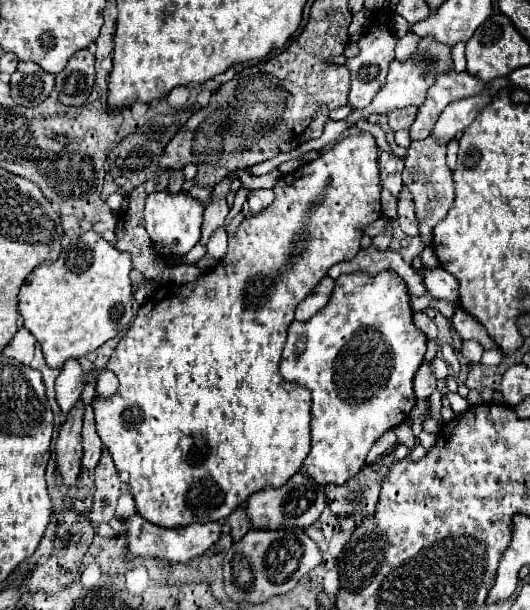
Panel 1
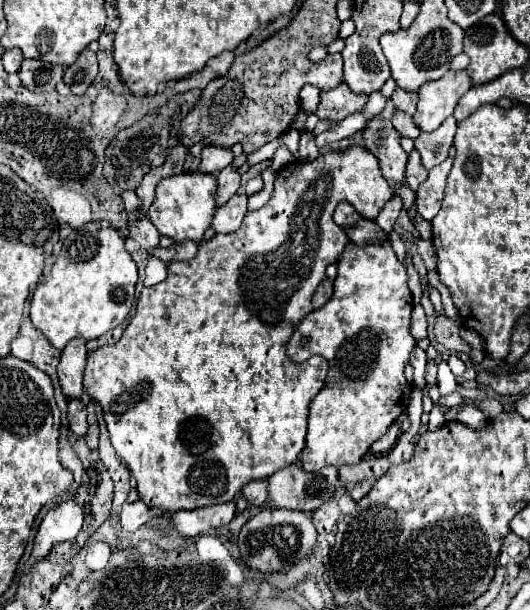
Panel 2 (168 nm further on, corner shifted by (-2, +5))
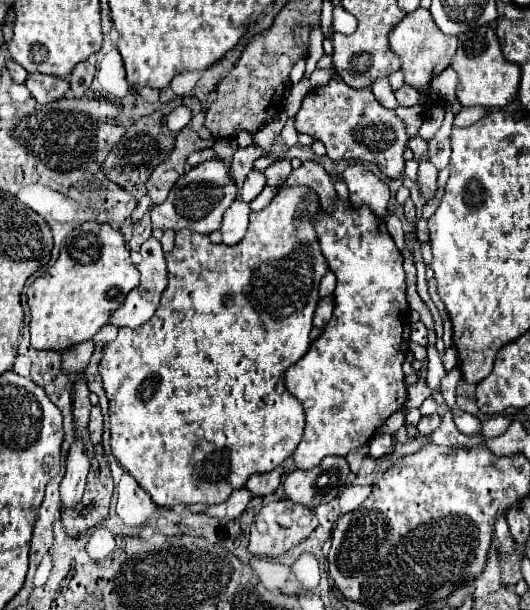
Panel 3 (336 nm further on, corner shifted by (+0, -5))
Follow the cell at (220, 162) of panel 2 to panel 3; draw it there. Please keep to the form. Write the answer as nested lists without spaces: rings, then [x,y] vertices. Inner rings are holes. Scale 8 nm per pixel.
[[[218,140],[218,142],[212,146],[214,156],[220,158],[220,160],[224,160],[226,164],[232,160],[236,148],[238,148],[238,142],[236,142],[236,140]]]

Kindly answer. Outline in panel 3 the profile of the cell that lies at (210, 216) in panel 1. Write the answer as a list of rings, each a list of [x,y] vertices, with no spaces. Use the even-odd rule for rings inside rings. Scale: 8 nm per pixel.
[[[248,146],[248,148],[238,148],[232,162],[230,162],[230,178],[234,180],[236,188],[242,190],[242,184],[248,176],[248,172],[252,170],[252,162],[256,158],[262,156],[262,150],[256,146]]]

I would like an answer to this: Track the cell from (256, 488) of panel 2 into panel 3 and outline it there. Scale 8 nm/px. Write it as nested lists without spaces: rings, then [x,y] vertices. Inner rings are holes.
[[[284,468],[272,470],[272,472],[268,472],[268,474],[254,474],[254,476],[246,482],[246,488],[248,488],[248,492],[252,494],[252,498],[256,498],[256,496],[268,496],[268,494],[272,494],[272,492],[280,486],[282,474],[284,474]]]

